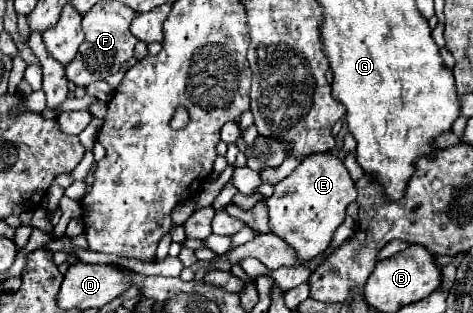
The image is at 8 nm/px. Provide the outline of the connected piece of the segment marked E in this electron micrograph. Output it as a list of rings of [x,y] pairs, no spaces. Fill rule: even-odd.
[[[327,151],[307,155],[289,177],[275,185],[275,193],[265,203],[269,207],[271,231],[287,241],[301,261],[307,261],[329,247],[335,229],[345,219],[347,205],[355,199],[357,189],[349,171],[337,155]]]

